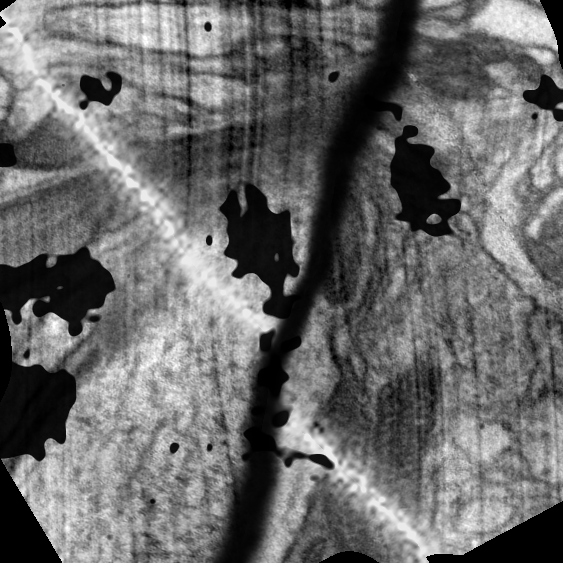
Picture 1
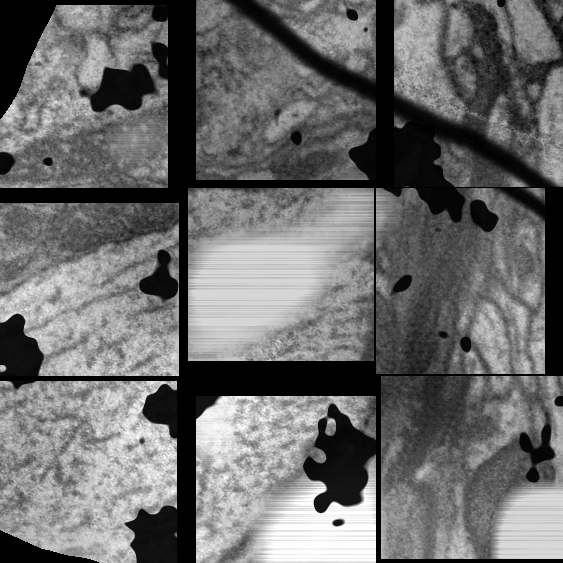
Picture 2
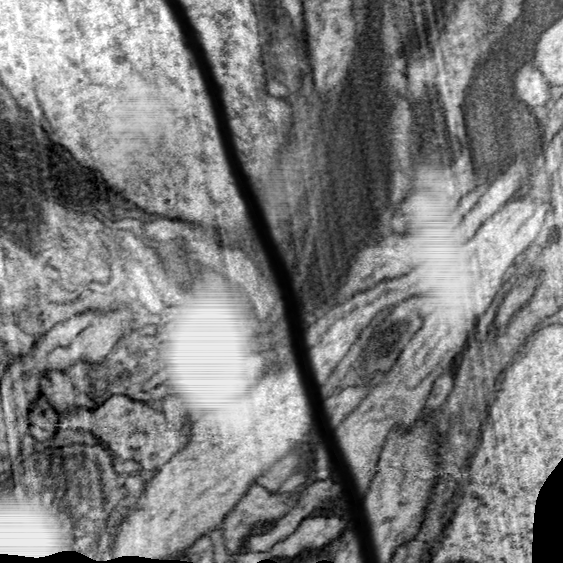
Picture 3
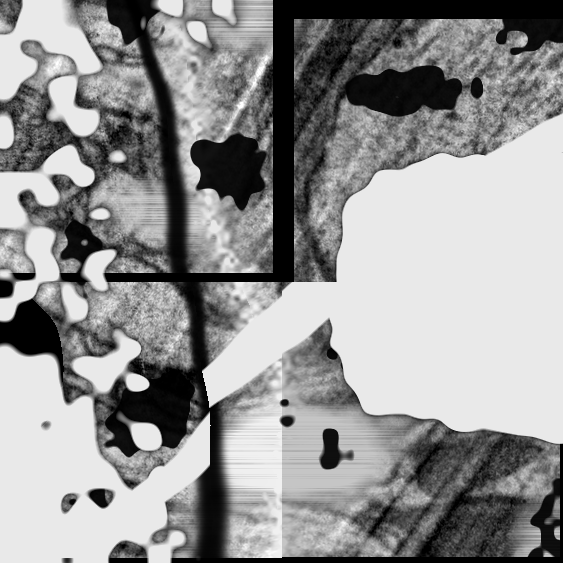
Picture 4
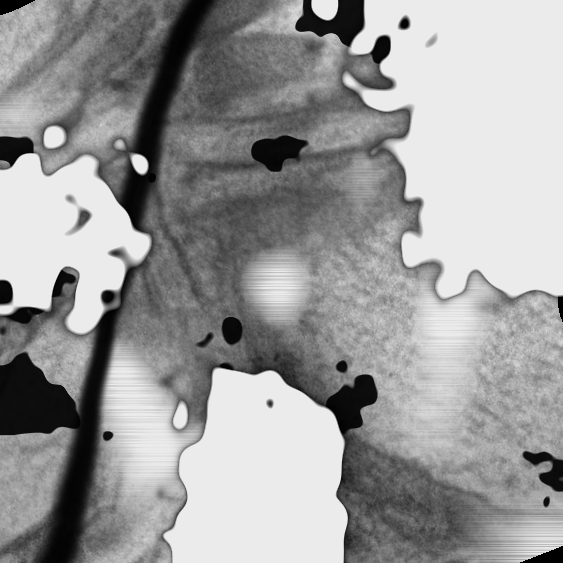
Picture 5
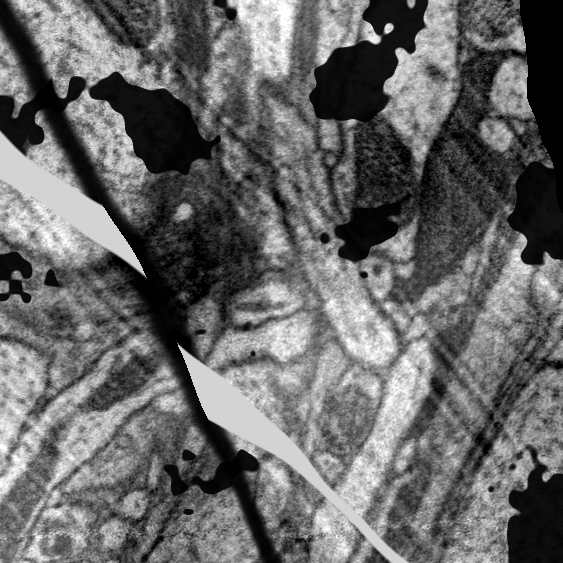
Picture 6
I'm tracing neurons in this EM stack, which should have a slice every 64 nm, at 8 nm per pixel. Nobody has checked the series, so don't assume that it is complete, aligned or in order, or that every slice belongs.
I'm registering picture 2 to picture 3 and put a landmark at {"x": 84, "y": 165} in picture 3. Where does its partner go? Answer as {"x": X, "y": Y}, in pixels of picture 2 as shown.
{"x": 149, "y": 235}

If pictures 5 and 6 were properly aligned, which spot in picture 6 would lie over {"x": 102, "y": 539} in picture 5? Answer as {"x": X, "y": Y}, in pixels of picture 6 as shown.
{"x": 14, "y": 518}

